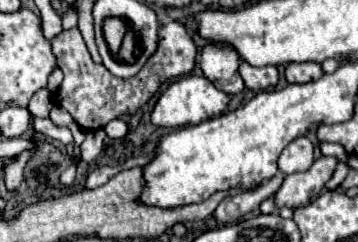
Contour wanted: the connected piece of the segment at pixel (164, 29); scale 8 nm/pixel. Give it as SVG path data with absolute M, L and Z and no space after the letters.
M170 21L160 27L160 43L156 53L132 79L116 79L104 65L96 65L90 59L84 39L76 27L62 31L52 39L52 53L56 55L56 65L64 73L64 79L54 99L58 99L58 105L66 109L74 117L74 121L86 131L106 127L112 119L120 115L136 113L160 89L164 81L190 73L196 61L196 45L180 21Z

